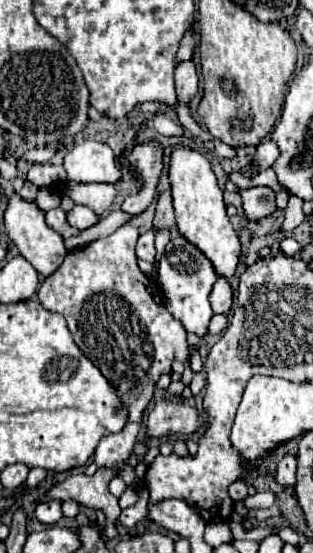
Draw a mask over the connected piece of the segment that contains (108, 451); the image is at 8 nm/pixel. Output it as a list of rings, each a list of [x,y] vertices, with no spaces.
[[[123,225],[105,239],[69,251],[59,269],[47,277],[37,291],[45,309],[61,313],[67,319],[77,347],[103,377],[107,377],[127,411],[127,425],[119,433],[103,437],[93,459],[97,467],[119,467],[121,479],[135,491],[139,489],[139,477],[125,461],[131,455],[159,377],[171,373],[171,363],[175,359],[189,359],[195,373],[203,368],[199,351],[191,349],[187,343],[183,325],[163,305],[159,285],[137,267],[137,239],[137,229],[133,225]]]

